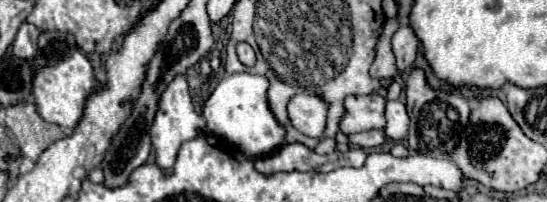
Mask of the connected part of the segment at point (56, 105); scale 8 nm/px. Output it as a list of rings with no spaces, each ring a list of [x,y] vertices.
[[[80,50],[74,52],[66,62],[60,62],[52,68],[38,68],[36,76],[32,76],[32,98],[36,104],[36,112],[40,112],[40,116],[46,122],[54,122],[54,124],[60,124],[60,126],[72,130],[82,116],[86,96],[98,84],[102,84],[102,82],[94,76],[92,64]]]

